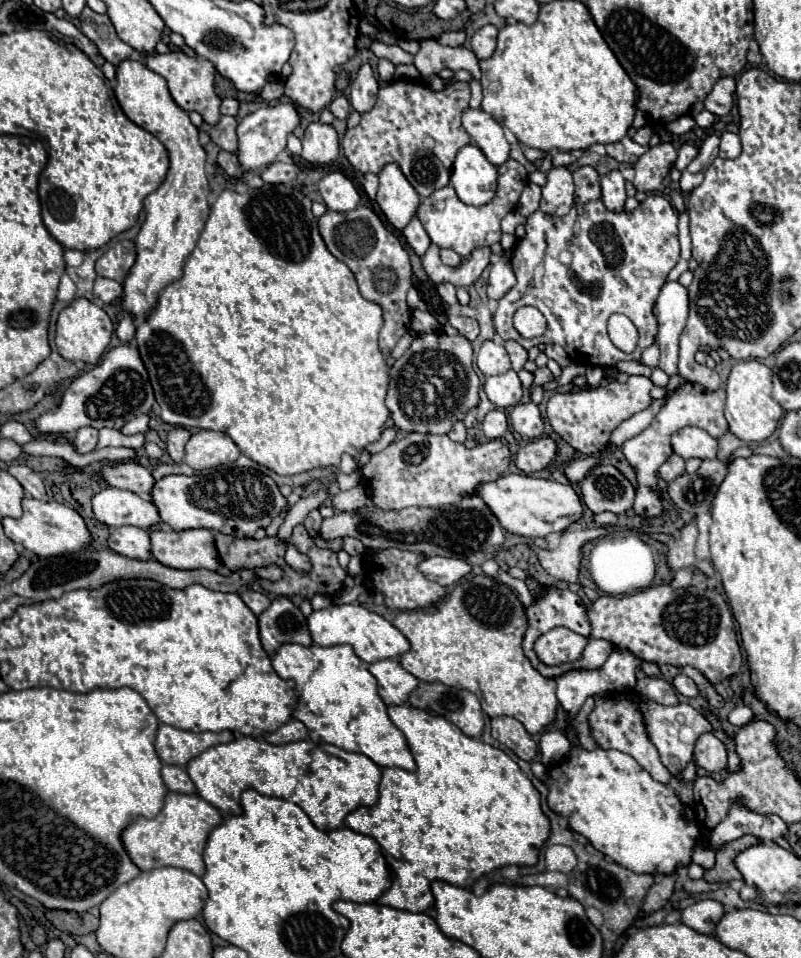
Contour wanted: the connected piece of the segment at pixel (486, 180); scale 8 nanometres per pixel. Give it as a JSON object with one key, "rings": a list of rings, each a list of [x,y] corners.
{"rings":[[[467,144],[455,158],[449,186],[455,188],[459,200],[465,204],[489,204],[497,190],[497,168],[475,144]]]}

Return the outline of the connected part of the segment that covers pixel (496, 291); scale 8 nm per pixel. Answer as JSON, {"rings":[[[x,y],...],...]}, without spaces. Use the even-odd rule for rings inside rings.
{"rings":[[[501,256],[493,266],[487,282],[487,296],[489,300],[499,300],[515,286],[515,274],[507,256]]]}

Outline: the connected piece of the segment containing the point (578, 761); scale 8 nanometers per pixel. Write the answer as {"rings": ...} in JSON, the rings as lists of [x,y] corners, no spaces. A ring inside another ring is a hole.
{"rings":[[[567,728],[567,736],[573,744],[571,756],[563,764],[547,772],[545,784],[549,788],[549,808],[561,816],[567,816],[571,830],[585,836],[599,852],[613,858],[623,868],[629,868],[639,874],[671,874],[679,868],[689,866],[695,846],[701,844],[703,830],[699,824],[689,822],[685,818],[685,806],[677,792],[671,790],[667,784],[655,782],[649,772],[645,772],[629,754],[603,748],[583,750],[577,742],[573,728]]]}

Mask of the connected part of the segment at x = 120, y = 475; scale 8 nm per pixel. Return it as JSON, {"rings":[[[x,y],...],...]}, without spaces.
{"rings":[[[121,462],[117,466],[105,466],[103,478],[109,482],[109,486],[147,496],[151,496],[155,486],[155,478],[151,476],[151,472],[137,462]]]}

